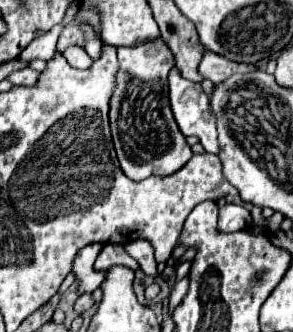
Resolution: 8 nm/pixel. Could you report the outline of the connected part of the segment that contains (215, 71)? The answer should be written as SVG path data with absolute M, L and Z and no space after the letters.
M205 52L201 64L199 64L199 72L203 78L211 80L213 84L217 82L225 82L229 76L233 74L243 74L243 72L249 72L249 70L255 70L257 66L253 64L237 64L237 62L231 62L219 54L213 54L213 52Z

